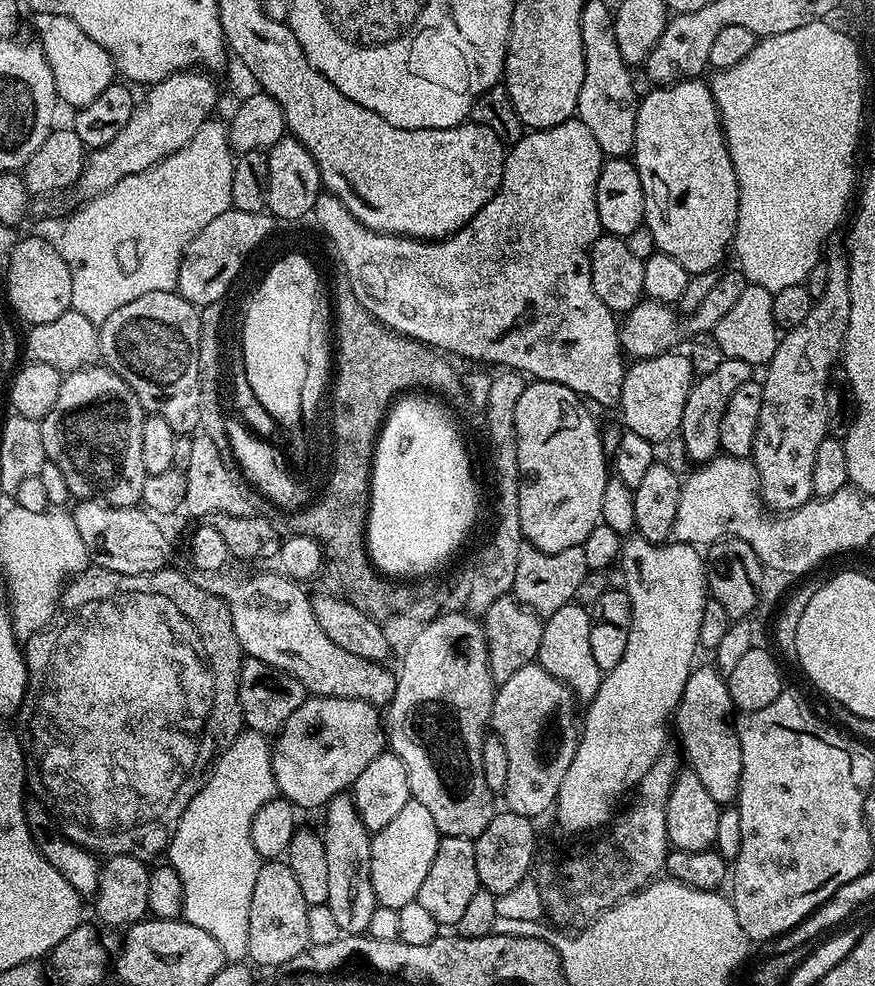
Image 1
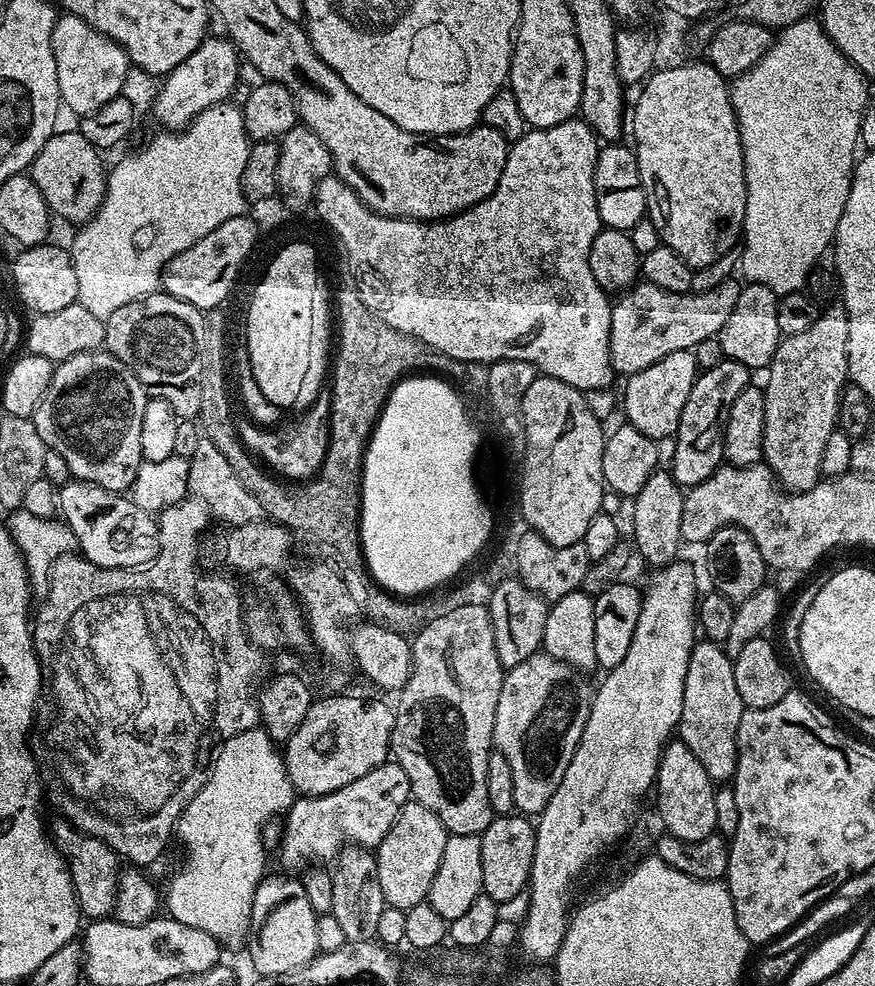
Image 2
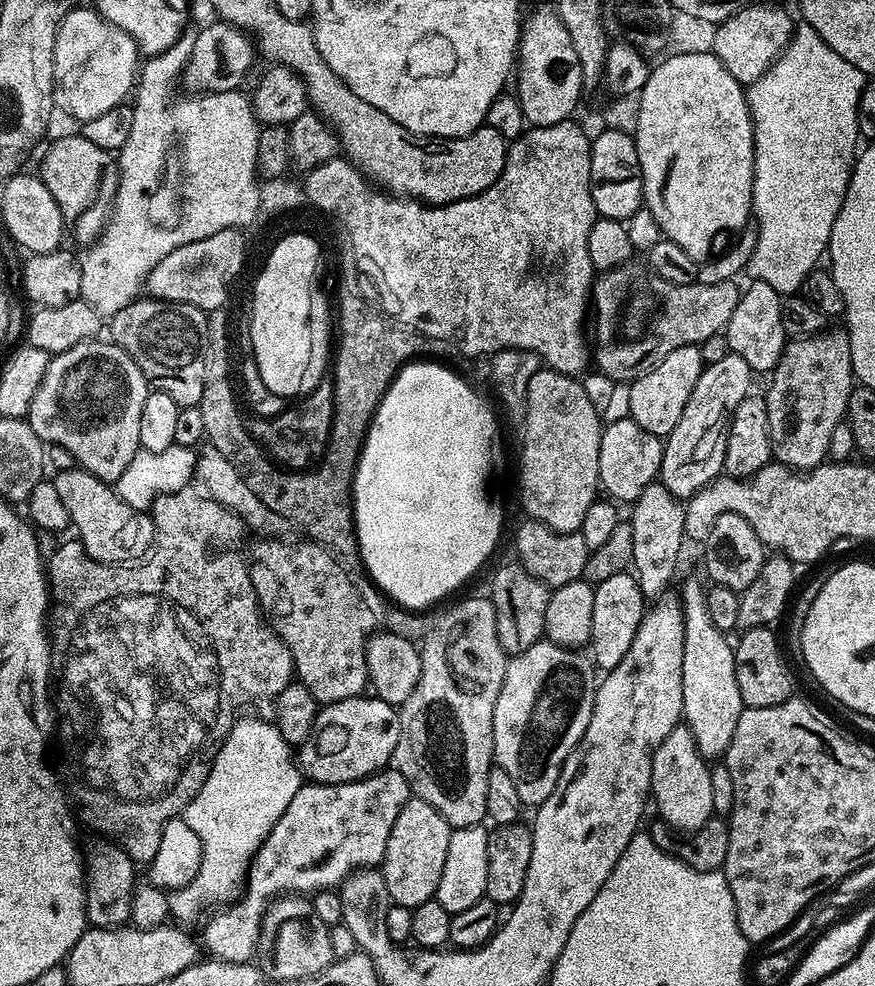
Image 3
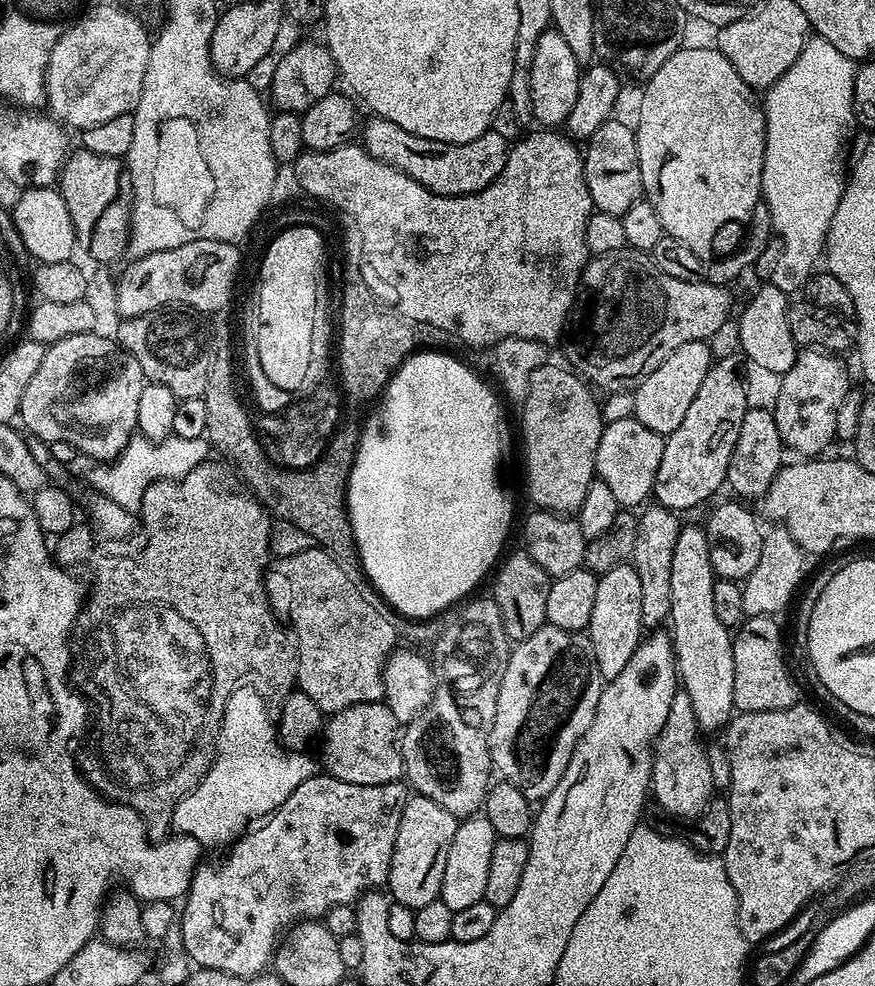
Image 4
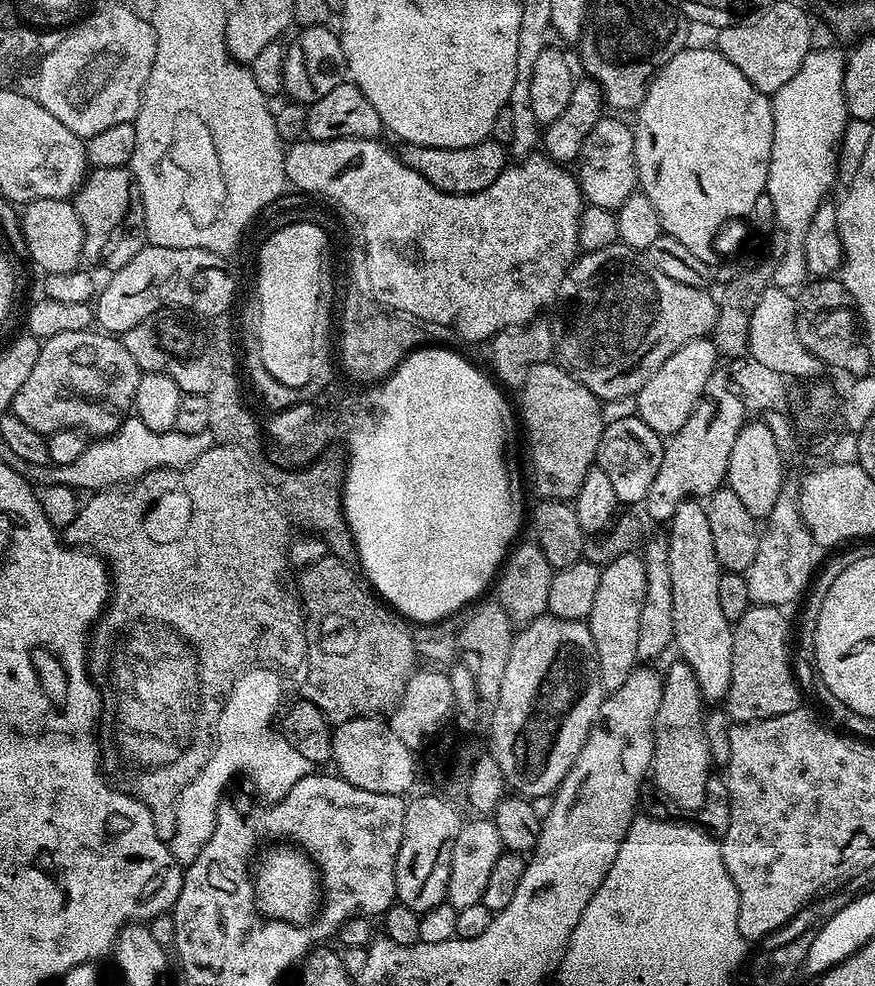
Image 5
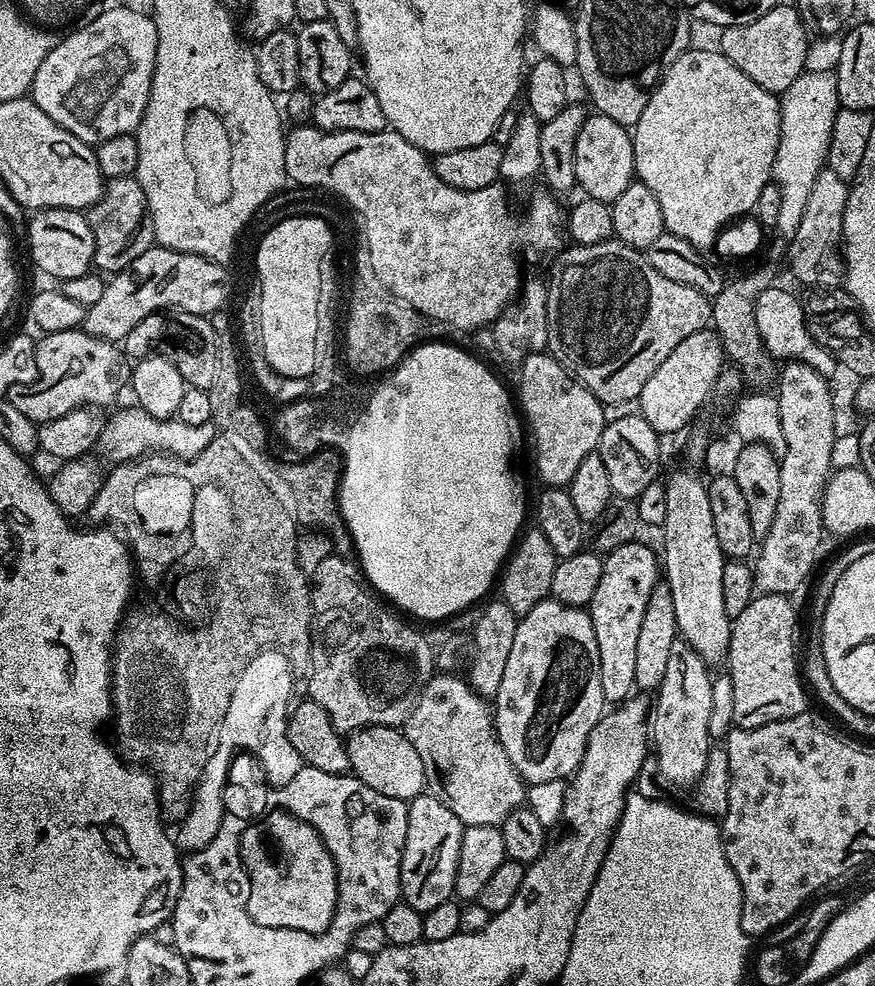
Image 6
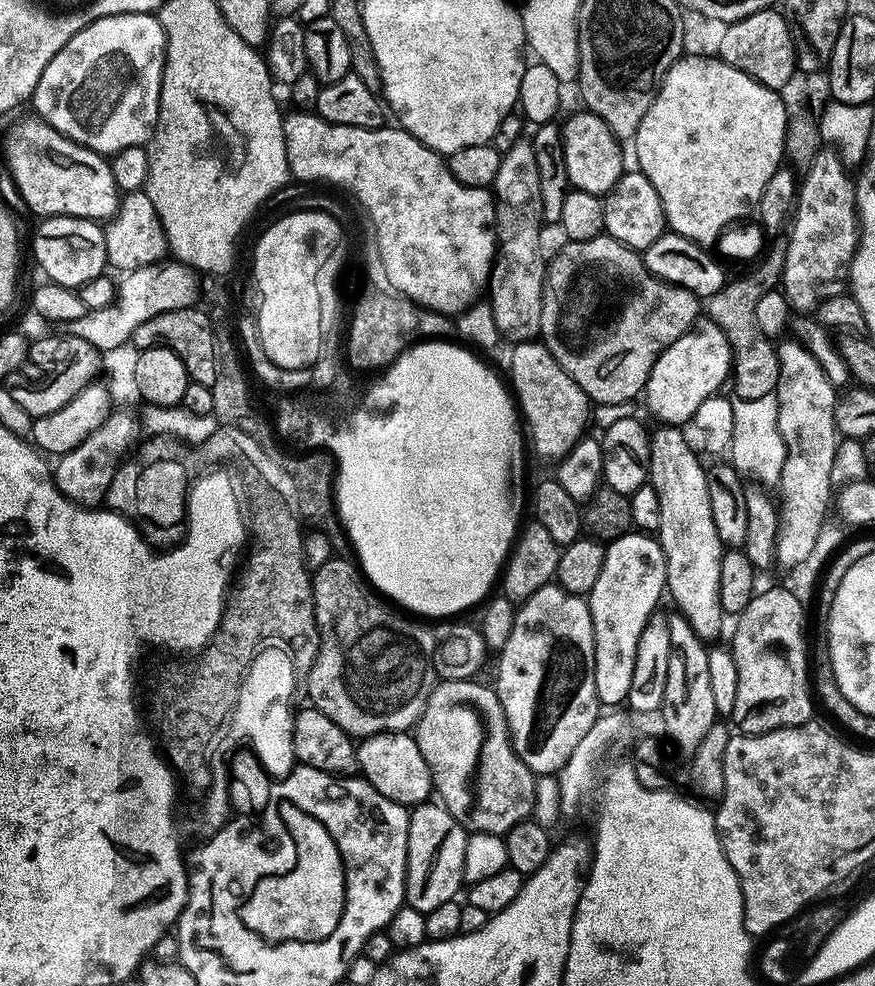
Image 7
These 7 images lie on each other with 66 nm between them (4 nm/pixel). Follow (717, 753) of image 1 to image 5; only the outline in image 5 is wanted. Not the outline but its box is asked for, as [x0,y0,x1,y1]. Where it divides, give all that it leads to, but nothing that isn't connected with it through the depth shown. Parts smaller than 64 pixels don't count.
[668,498,734,701]

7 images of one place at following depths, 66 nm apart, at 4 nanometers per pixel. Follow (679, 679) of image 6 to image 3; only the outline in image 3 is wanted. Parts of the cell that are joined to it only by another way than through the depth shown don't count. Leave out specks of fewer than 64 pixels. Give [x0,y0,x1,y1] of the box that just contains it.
[651,724,714,832]

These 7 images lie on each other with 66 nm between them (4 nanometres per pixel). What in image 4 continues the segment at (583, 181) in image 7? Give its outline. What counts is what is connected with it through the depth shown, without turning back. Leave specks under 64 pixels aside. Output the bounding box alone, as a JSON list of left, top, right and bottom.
[583,118,642,217]

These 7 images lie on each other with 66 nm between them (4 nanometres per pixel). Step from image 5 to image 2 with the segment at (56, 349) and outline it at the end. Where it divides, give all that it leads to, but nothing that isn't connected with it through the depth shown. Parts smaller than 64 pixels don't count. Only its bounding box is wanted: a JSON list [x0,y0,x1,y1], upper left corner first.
[30,352,149,494]

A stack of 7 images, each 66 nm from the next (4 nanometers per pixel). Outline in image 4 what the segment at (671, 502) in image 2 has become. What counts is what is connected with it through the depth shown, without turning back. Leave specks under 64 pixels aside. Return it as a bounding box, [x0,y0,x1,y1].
[631,506,682,630]

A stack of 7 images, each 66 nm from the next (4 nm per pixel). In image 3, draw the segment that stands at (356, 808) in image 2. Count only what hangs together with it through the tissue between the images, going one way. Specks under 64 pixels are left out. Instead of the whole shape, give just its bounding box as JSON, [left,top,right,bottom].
[200,770,409,963]

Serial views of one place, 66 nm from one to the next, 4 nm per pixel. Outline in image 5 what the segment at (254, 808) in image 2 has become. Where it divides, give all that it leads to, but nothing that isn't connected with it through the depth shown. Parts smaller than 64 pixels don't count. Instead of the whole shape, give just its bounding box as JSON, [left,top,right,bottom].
[175,666,314,846]

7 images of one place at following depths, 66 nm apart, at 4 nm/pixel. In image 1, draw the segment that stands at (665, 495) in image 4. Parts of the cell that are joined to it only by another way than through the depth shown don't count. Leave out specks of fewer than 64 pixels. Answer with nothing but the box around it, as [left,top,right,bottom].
[678,359,753,462]

